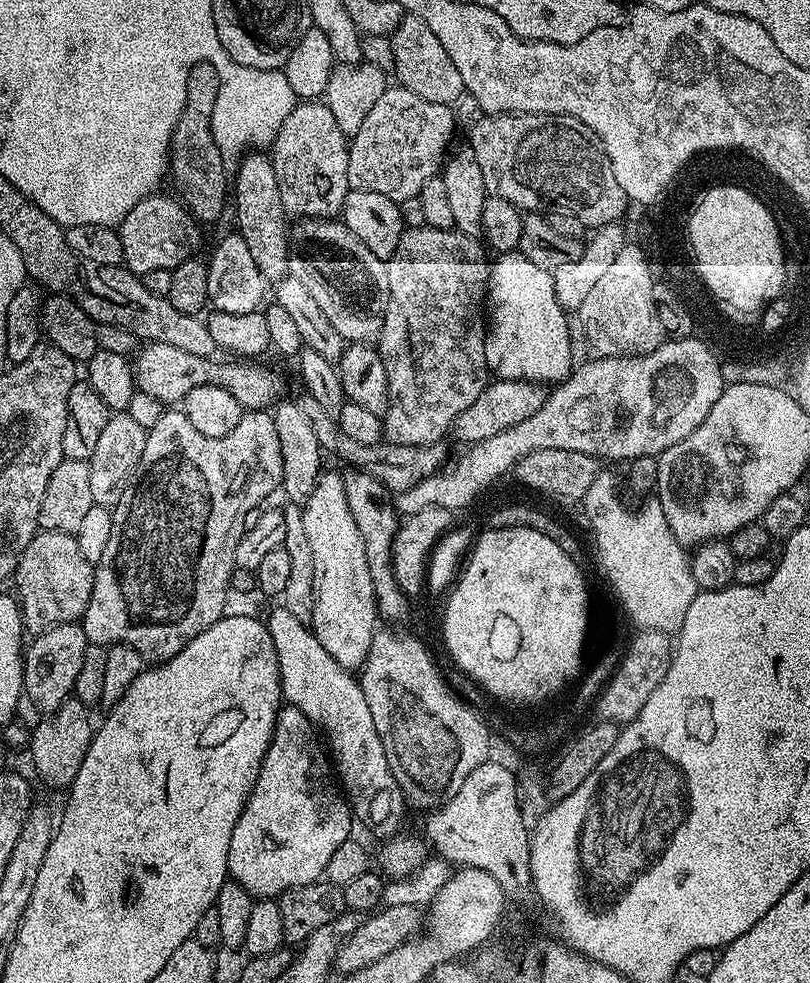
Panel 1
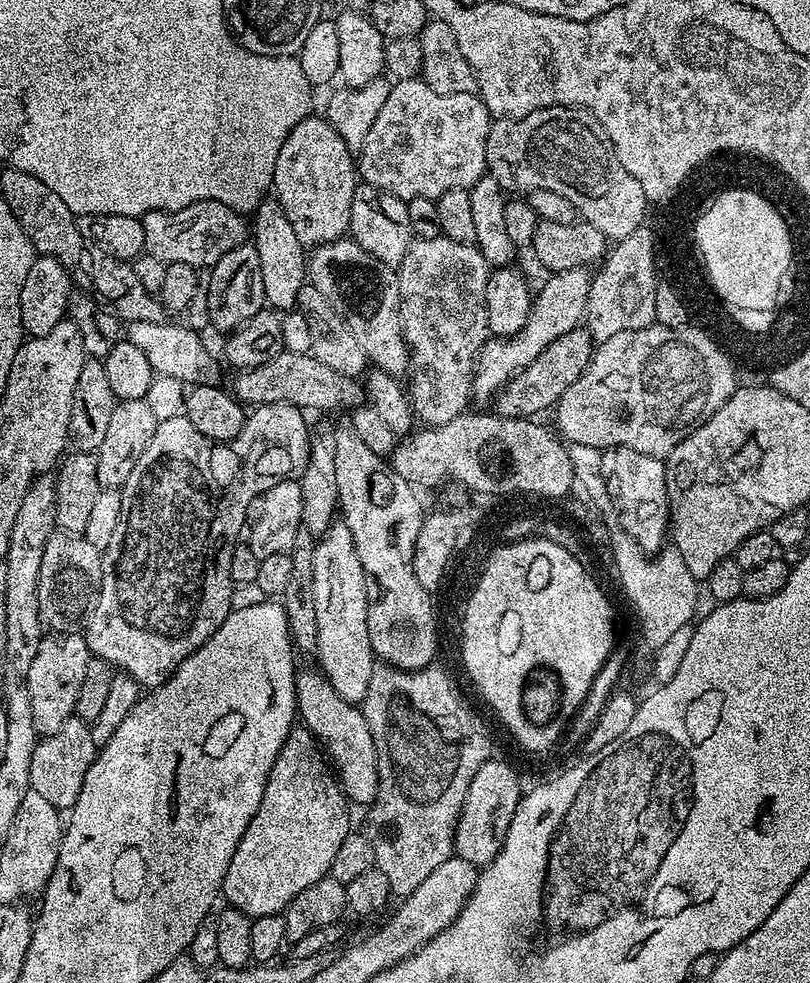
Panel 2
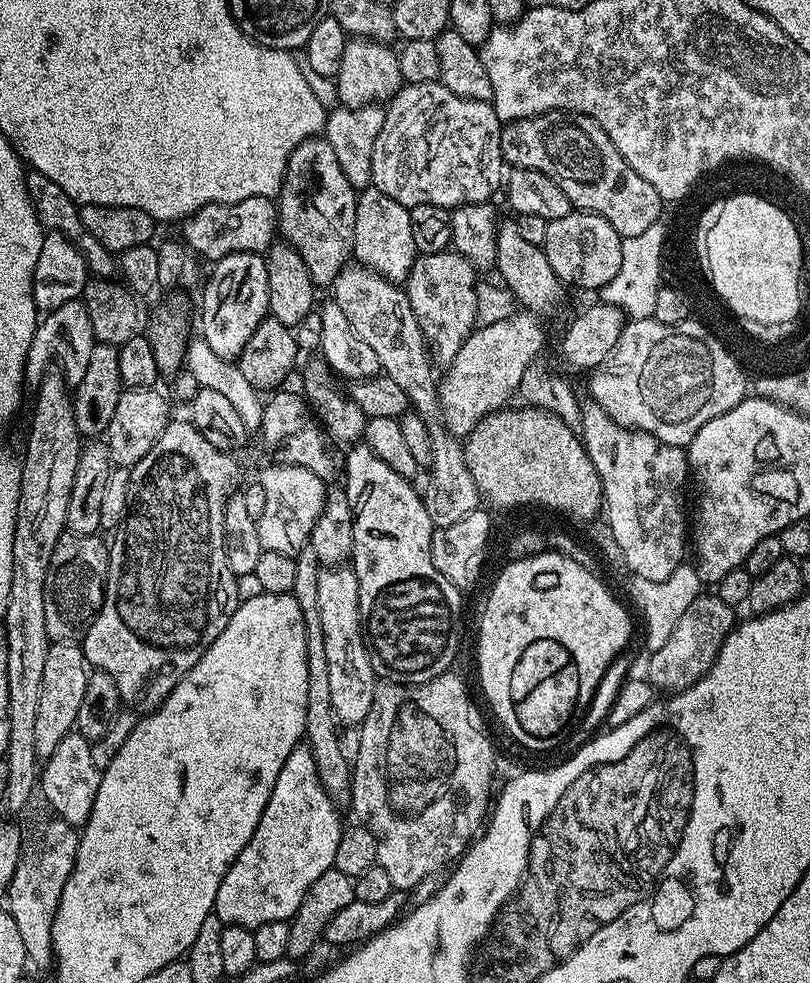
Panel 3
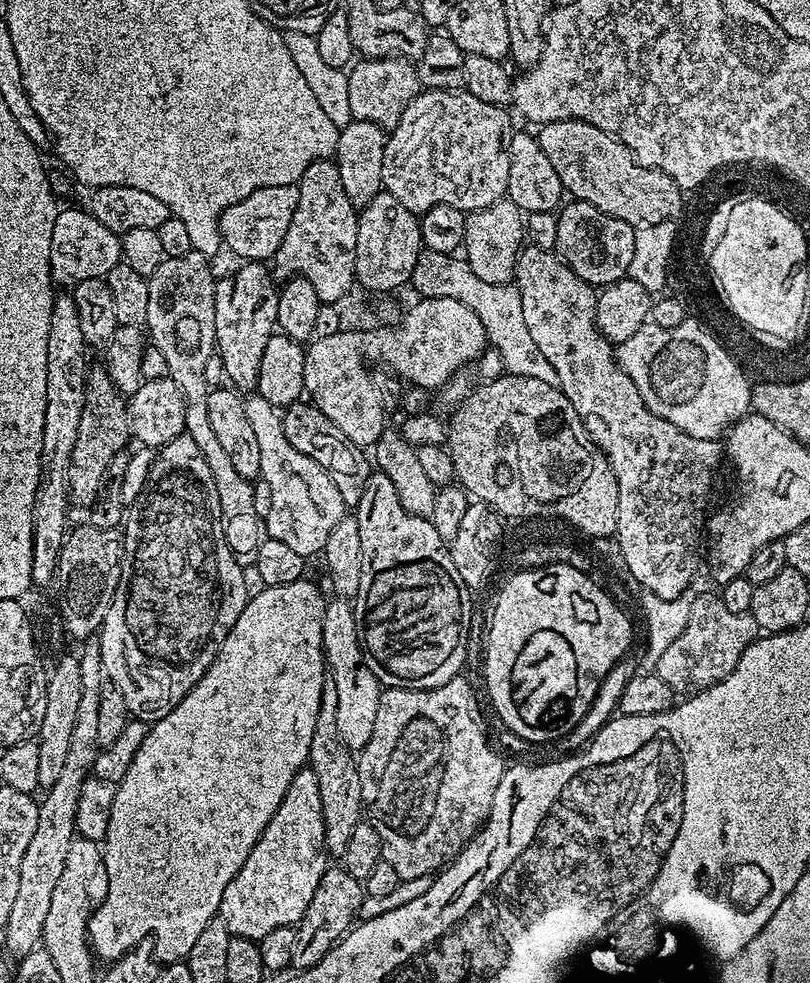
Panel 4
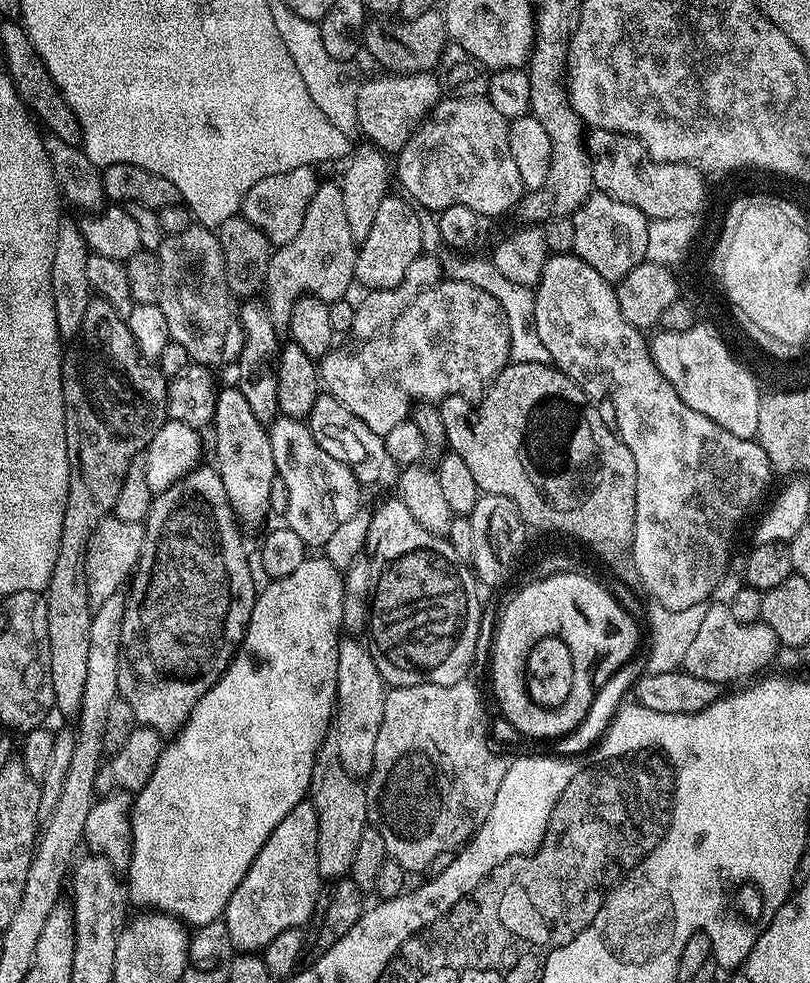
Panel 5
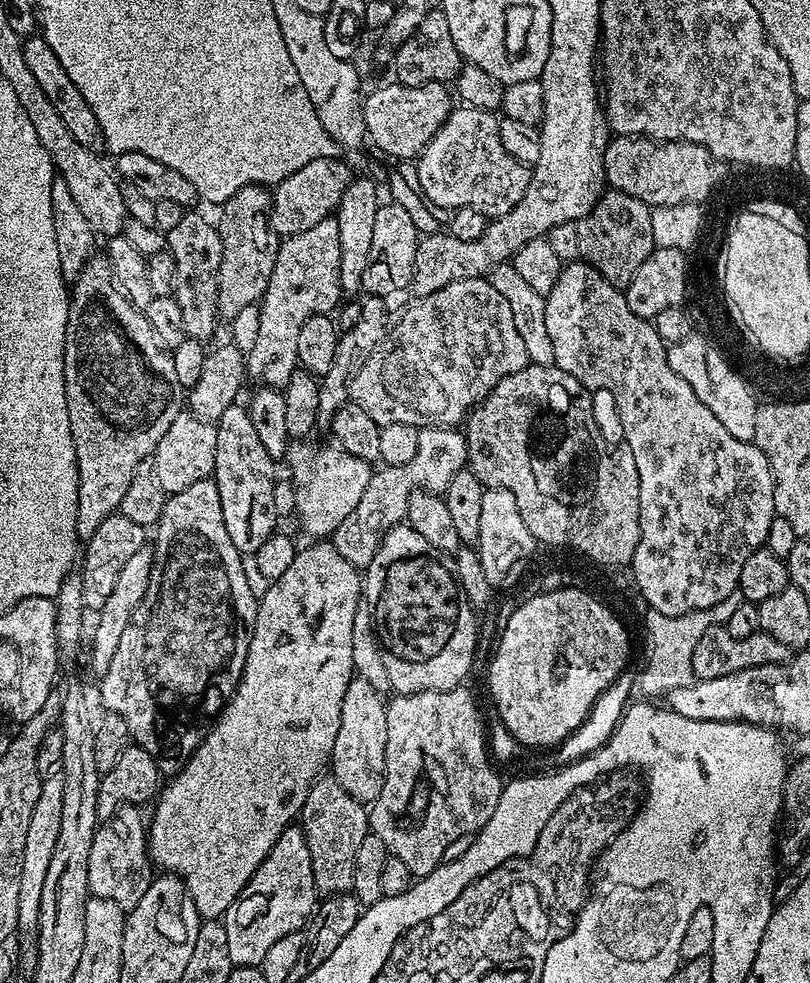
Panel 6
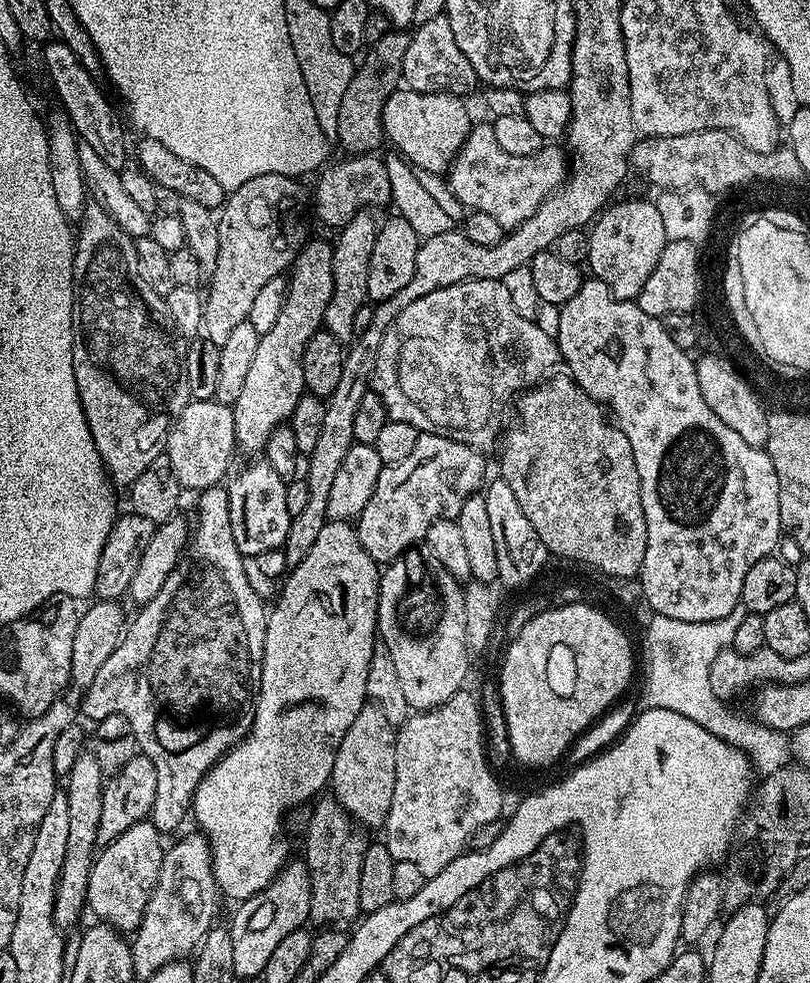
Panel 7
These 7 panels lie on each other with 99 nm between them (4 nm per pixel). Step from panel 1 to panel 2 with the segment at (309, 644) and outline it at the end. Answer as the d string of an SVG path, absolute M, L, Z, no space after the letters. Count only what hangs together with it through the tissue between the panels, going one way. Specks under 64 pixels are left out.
M315 667L305 672L303 669L296 677L296 711L303 727L309 728L320 741L345 796L353 805L371 805L378 790L378 766L374 738L363 711L357 705L346 702L324 673Z

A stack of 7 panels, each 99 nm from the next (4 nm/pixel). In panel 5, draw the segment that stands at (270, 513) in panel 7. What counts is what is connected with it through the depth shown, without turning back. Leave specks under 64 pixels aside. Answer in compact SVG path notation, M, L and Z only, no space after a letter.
M232 386L232 388L221 387L219 389L210 428L211 431L216 431L216 464L214 463L214 471L220 477L224 487L229 509L241 525L244 523L248 528L256 528L264 519L270 516L268 502L271 483L277 478L274 454L270 450L270 438L265 425L254 418L254 413L250 410L250 402L246 402L246 398L242 398L239 387Z

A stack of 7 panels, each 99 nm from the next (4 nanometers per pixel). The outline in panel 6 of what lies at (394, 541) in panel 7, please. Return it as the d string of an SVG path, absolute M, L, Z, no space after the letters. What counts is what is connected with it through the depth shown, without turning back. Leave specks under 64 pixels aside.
M422 428L418 434L418 451L406 466L384 466L373 471L370 486L366 486L358 506L342 526L338 526L330 537L330 543L357 570L367 569L369 562L380 549L380 539L395 524L401 523L408 515L408 499L412 492L425 491L442 494L450 486L454 474L465 471L468 463L468 443L464 441L463 431L450 428Z

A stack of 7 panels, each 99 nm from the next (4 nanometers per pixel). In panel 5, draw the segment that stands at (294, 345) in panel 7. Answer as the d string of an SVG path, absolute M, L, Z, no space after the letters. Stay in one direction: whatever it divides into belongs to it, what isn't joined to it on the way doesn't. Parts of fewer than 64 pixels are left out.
M325 183L306 210L302 230L271 253L266 277L266 311L272 323L286 326L294 306L303 296L313 296L327 305L345 299L349 295L348 287L354 284L357 251L346 222L346 210L342 210L339 183Z

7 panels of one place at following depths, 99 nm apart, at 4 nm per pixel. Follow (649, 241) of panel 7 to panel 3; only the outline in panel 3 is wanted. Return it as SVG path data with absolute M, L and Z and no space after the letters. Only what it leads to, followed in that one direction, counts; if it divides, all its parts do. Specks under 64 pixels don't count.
M573 210L566 218L554 218L546 226L546 242L542 245L546 258L560 279L561 284L576 288L593 288L599 290L608 285L618 274L618 266L622 266L622 246L624 241L596 212Z

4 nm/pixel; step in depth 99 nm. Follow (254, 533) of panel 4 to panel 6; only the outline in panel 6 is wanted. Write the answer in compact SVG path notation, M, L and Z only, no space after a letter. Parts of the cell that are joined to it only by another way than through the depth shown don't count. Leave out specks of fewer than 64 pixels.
M185 211L177 226L166 234L166 248L175 262L172 294L182 312L185 333L191 339L206 342L220 322L217 275L220 273L222 244L217 225L196 211Z

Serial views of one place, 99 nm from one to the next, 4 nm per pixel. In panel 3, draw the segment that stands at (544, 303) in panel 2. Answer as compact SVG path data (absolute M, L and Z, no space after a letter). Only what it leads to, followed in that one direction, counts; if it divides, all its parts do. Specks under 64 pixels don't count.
M516 314L511 320L480 324L457 347L460 349L452 360L456 376L441 379L438 384L441 418L450 435L467 437L478 421L493 410L503 409L511 401L508 399L517 395L522 374L544 348L544 332L536 320L532 314Z

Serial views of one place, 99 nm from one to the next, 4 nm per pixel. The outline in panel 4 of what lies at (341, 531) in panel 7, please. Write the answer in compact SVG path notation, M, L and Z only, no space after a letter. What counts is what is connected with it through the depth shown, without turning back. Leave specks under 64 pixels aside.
M308 578L294 582L286 582L286 586L267 586L262 594L249 599L247 606L238 614L226 642L218 650L216 660L206 670L206 674L189 690L186 698L166 714L166 718L155 721L146 734L146 742L134 754L134 762L130 762L130 770L116 785L114 802L110 806L110 826L102 841L104 865L108 875L108 893L106 898L92 913L90 928L92 931L91 949L104 962L117 960L125 956L131 948L139 948L145 943L147 936L152 936L150 947L159 963L178 964L187 961L194 942L202 935L206 922L217 919L222 890L230 886L232 873L240 868L246 858L250 858L250 850L258 842L262 830L274 818L274 810L282 802L286 790L294 774L308 764L310 754L310 738L314 738L314 726L318 718L318 706L322 702L322 686L326 679L326 661L324 659L324 639L322 638L322 622L324 621L324 606L326 596L320 593L316 584L311 584Z

